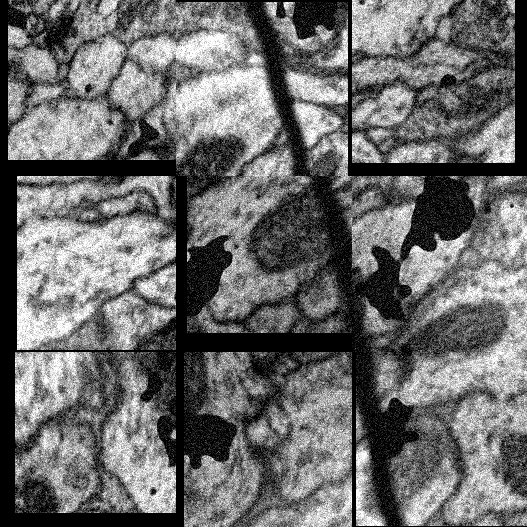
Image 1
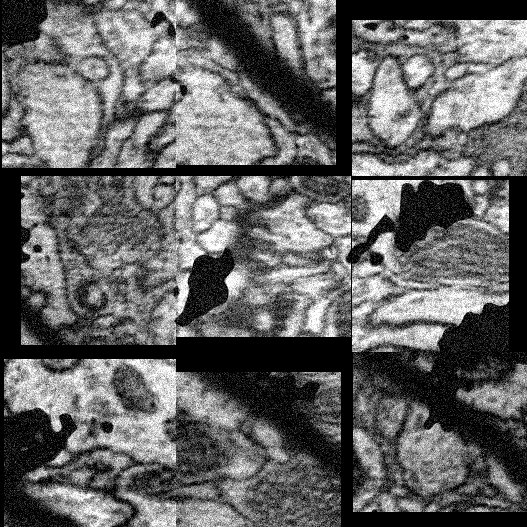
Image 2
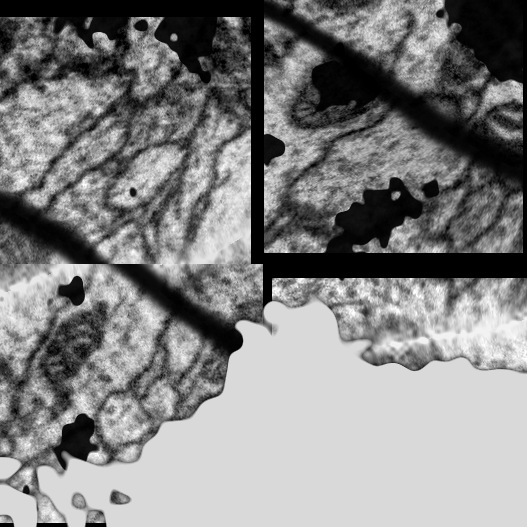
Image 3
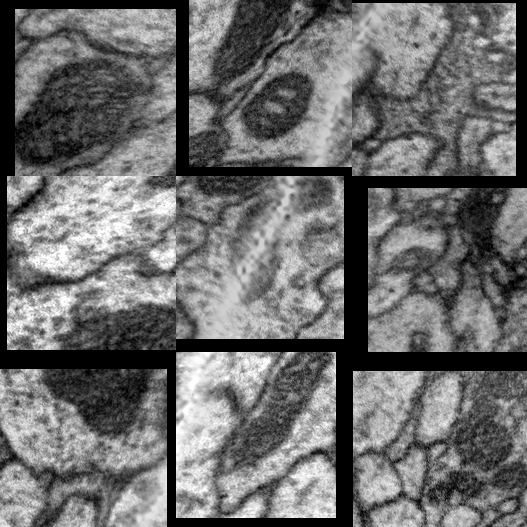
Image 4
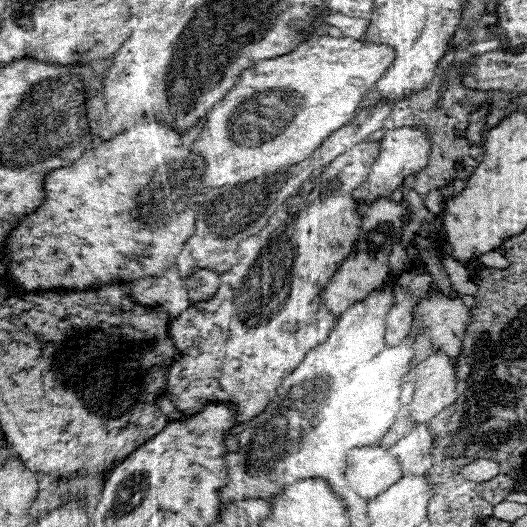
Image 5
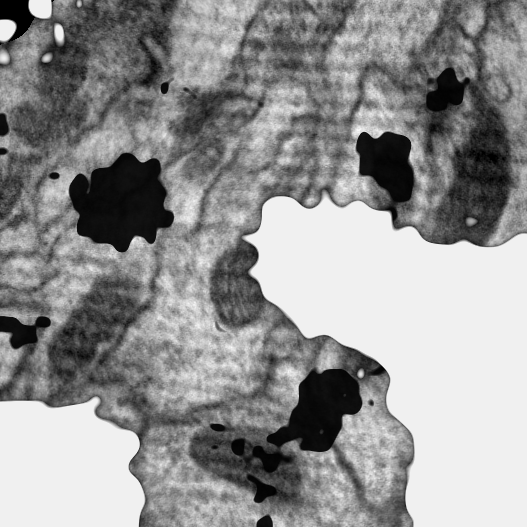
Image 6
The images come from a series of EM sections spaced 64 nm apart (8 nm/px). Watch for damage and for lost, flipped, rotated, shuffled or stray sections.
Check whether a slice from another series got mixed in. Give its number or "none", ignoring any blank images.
2

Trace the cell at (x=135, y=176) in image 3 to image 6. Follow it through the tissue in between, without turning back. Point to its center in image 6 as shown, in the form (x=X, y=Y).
(x=287, y=103)

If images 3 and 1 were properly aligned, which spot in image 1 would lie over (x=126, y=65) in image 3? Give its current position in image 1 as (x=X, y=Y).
(x=486, y=189)

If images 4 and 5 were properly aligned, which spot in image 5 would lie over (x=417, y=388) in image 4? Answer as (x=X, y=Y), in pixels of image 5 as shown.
(x=413, y=362)

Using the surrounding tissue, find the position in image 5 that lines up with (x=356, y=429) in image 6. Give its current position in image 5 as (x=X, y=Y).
(x=82, y=264)

